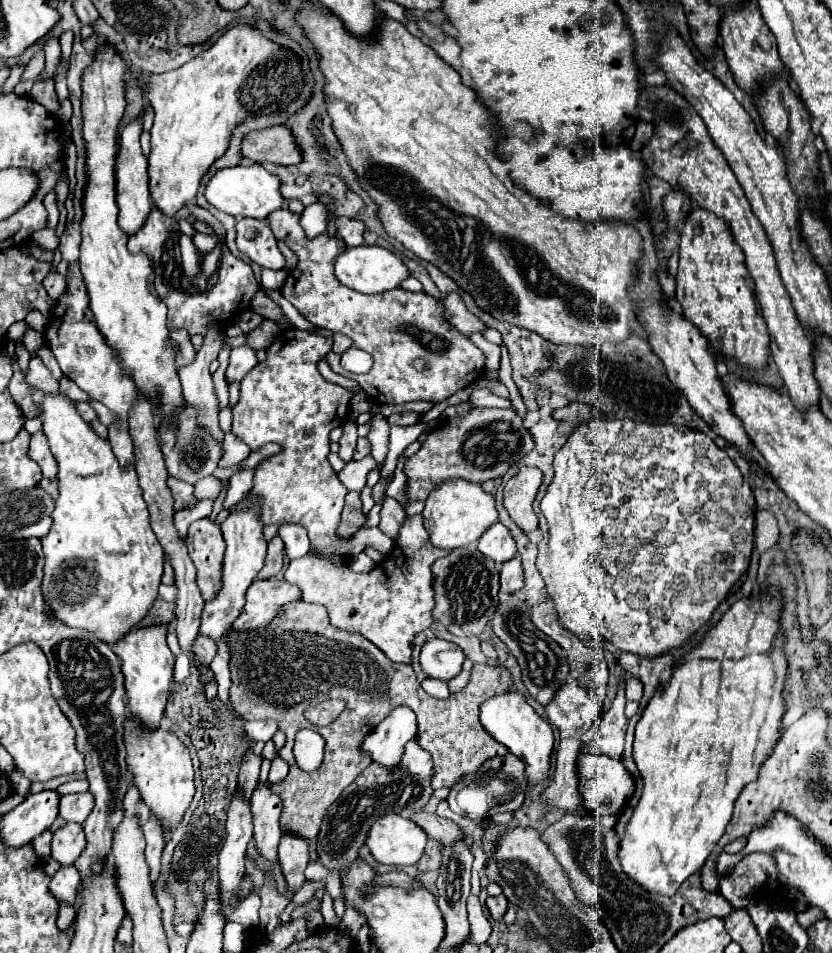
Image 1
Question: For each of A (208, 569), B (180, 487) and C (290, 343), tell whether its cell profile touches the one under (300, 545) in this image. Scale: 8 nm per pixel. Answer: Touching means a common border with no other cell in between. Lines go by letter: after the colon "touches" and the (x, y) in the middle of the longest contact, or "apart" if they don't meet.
A: apart
B: apart
C: touches (304, 527)

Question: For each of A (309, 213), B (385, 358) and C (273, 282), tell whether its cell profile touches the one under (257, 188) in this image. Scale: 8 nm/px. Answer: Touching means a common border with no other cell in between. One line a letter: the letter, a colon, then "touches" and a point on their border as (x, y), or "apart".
A: apart
B: touches (274, 211)
C: apart

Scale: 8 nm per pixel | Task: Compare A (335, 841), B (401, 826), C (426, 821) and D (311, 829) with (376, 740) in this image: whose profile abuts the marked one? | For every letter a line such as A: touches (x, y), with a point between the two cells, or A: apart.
A: touches (401, 759)
B: apart
C: apart
D: touches (382, 720)

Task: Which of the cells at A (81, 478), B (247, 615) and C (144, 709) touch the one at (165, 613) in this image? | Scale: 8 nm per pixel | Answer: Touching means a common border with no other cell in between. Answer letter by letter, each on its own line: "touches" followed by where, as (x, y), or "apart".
A: touches (147, 611)
B: apart
C: touches (152, 624)

